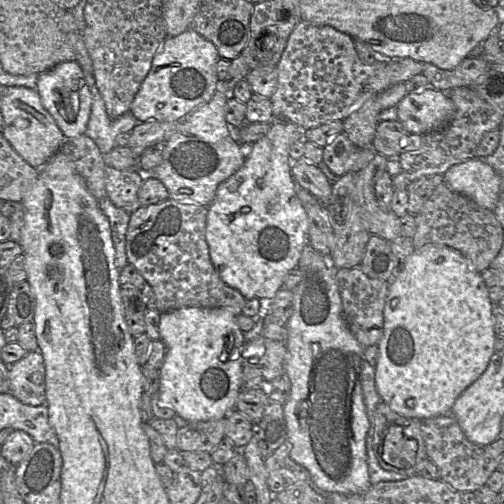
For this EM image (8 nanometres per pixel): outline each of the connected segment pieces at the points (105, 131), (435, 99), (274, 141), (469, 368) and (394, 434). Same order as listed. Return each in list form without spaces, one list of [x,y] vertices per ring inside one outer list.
[[[85,73],[85,80],[92,96],[91,113],[85,135],[90,137],[103,157],[116,147],[116,137],[121,133],[131,133],[133,128],[141,122],[131,113],[125,113],[116,119],[111,119],[106,112],[104,100],[96,86],[93,73]]]
[[[429,88],[421,93],[407,93],[396,105],[397,121],[410,134],[425,135],[448,124],[454,106],[447,92]]]
[[[274,119],[265,136],[252,144],[251,153],[243,166],[219,185],[213,201],[207,207],[205,237],[210,260],[220,279],[237,289],[246,300],[273,299],[286,275],[298,267],[303,248],[310,244],[308,217],[295,191],[289,156],[291,146],[304,139],[304,131],[291,122]]]
[[[425,245],[415,250],[389,282],[375,367],[375,385],[381,400],[407,418],[421,420],[450,414],[455,400],[481,376],[495,352],[493,306],[481,274],[459,251],[444,245]]]
[[[392,425],[389,427],[382,458],[383,460],[400,469],[408,469],[414,465],[417,452],[417,441],[408,438],[403,433],[403,427]]]

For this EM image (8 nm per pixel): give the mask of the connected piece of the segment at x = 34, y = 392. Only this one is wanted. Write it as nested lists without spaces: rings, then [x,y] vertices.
[[[40,351],[28,352],[22,359],[8,366],[10,393],[27,405],[45,404],[45,363]]]

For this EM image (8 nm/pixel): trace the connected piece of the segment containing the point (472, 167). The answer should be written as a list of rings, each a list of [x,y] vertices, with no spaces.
[[[473,158],[450,167],[443,175],[451,190],[462,194],[478,205],[494,210],[499,199],[502,181],[496,171],[480,158]]]

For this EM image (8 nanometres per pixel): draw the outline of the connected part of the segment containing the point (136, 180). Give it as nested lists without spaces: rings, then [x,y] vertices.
[[[110,166],[105,167],[106,197],[128,214],[132,214],[141,206],[138,191],[142,182],[136,170],[117,170]]]

